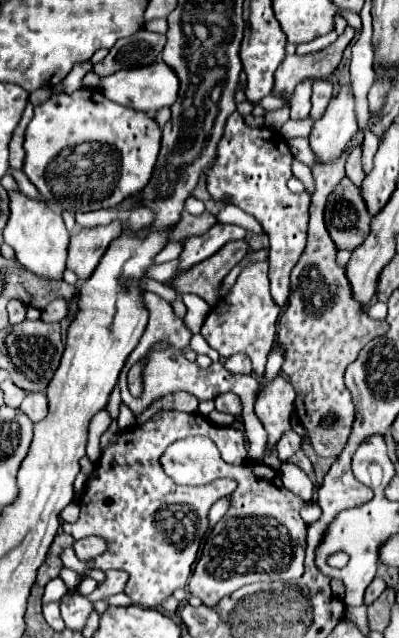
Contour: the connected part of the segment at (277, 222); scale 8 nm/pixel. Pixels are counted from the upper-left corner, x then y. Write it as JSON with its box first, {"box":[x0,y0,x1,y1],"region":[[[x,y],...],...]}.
{"box":[205,113,309,309],"region":[[[233,113],[227,123],[223,137],[217,145],[217,159],[209,169],[205,169],[207,191],[215,201],[225,201],[231,197],[231,203],[253,215],[271,241],[271,257],[269,257],[269,281],[271,281],[271,297],[275,305],[281,309],[289,297],[289,273],[299,261],[305,235],[307,235],[307,219],[309,219],[309,195],[307,193],[291,193],[287,181],[293,177],[291,171],[293,155],[289,151],[287,141],[267,127],[247,127],[239,113]]]}

